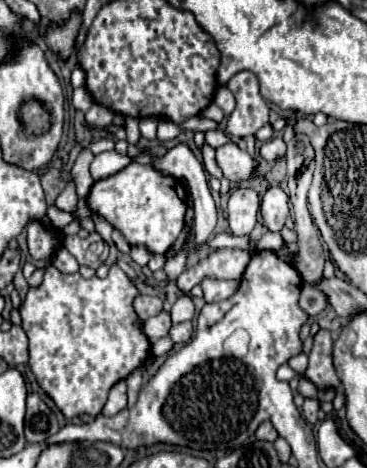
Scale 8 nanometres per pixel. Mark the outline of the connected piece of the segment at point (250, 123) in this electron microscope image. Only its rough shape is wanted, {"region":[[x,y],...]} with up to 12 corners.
{"region":[[241,71],[227,83],[237,99],[227,131],[255,135],[269,123],[257,77]]}

